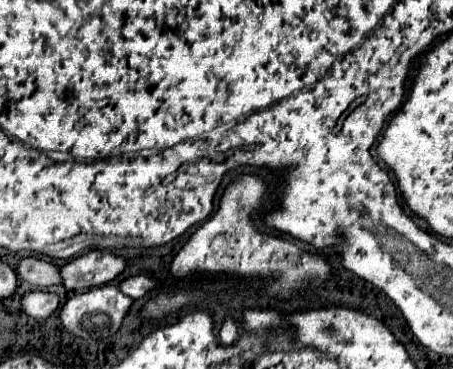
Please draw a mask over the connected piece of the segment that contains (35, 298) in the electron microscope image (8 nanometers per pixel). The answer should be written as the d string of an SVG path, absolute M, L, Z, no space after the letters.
M30 291L22 297L22 309L26 315L34 317L34 319L46 319L50 317L58 305L60 305L60 297L56 293L44 293L44 291Z

